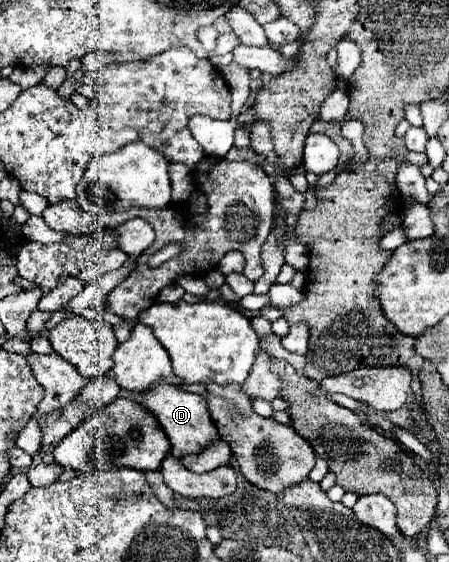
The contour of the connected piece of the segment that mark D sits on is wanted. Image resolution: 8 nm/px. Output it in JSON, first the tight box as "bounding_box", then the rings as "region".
{"bounding_box":[135,382,219,458],"region":[[[159,382],[159,386],[151,386],[151,390],[137,394],[135,402],[141,404],[143,408],[147,408],[157,418],[157,422],[161,424],[163,432],[167,434],[167,438],[173,446],[171,456],[175,456],[175,458],[181,458],[187,454],[199,454],[207,446],[207,442],[211,442],[219,436],[217,428],[209,416],[207,400],[199,394],[185,392],[175,384]]]}

